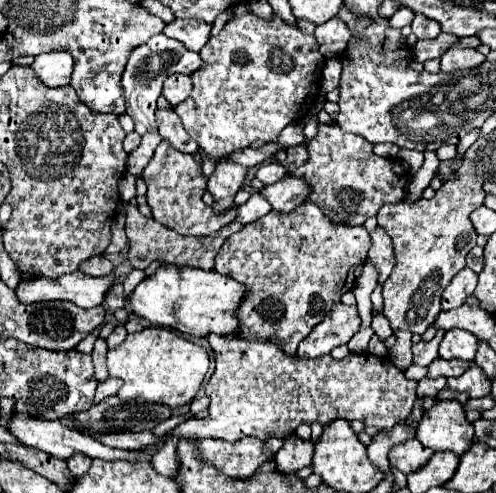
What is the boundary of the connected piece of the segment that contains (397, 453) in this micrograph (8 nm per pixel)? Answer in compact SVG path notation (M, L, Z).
M412 438L412 440L392 448L388 460L390 460L390 464L394 468L398 468L400 472L408 474L408 472L414 472L416 468L424 466L430 460L432 454L434 452L430 448L424 448L416 438Z

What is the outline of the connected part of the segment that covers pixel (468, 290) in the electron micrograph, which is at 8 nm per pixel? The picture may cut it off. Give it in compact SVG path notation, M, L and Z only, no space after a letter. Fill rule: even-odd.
M470 268L460 270L452 282L448 284L448 288L444 290L442 296L442 310L452 310L452 308L460 308L468 296L472 296L472 292L476 290L478 284L478 274L472 272Z

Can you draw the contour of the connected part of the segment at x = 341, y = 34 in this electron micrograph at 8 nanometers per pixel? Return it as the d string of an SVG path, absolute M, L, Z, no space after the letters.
M334 16L332 20L328 20L328 24L316 26L314 36L320 44L320 52L324 58L338 58L348 46L350 30L338 16Z

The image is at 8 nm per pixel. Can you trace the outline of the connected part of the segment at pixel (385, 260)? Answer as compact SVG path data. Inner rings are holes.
M376 228L376 232L372 234L372 252L368 254L368 260L376 266L378 284L382 286L386 282L386 278L390 276L390 272L392 272L394 250L392 239L380 228Z

